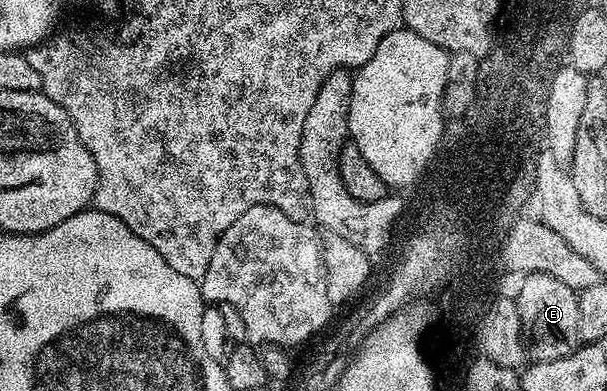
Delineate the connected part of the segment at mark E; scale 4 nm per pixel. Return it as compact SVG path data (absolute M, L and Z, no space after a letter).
M528 272L522 277L519 293L513 299L517 306L517 318L521 320L521 330L528 357L532 361L556 360L575 351L581 341L577 334L576 289L565 286L557 278L540 272Z

